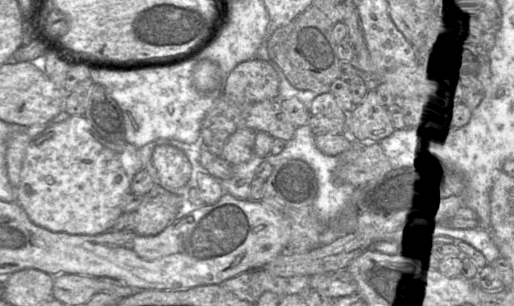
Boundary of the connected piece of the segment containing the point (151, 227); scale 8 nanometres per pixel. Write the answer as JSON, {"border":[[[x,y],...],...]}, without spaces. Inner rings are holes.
{"border":[[[158,194],[134,212],[134,233],[155,236],[176,220],[176,202],[172,194]]]}

